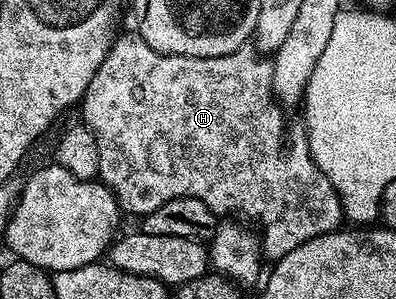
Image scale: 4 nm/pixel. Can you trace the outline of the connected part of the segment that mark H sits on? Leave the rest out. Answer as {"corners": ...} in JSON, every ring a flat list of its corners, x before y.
{"corners":[[135,32,128,33,125,37,117,36,112,46,108,49,106,59,102,59,102,67,90,79,90,87,86,87,82,98,84,105,83,124,94,135,94,143,98,143,98,177,103,181,113,195,116,203,125,214,136,213,143,215,162,207,162,203,170,203,170,199,198,199,210,207,210,211,217,218,224,219,227,213,237,213,245,222,253,221,257,225,260,248,269,262,275,263,282,259,294,247,302,247,310,239,318,235,335,233,341,228,345,220,344,208,338,199,338,191,326,179,326,175,317,167,308,149,308,138,303,132,296,133,284,145,284,113,281,102,277,100,272,91,272,62,267,56,261,55,255,48,245,47,234,51,230,55,217,57,187,57,186,55,166,55,154,51,150,43,146,43]]}

